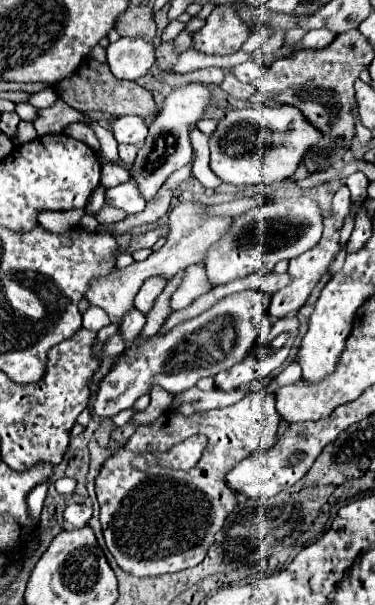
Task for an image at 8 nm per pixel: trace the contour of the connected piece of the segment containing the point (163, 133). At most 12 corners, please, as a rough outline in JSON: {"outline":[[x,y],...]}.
{"outline":[[204,84],[172,90],[132,166],[146,202],[192,160]]}

